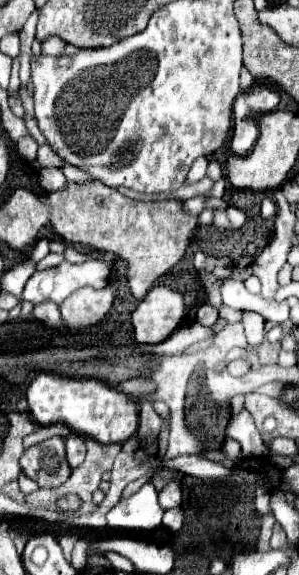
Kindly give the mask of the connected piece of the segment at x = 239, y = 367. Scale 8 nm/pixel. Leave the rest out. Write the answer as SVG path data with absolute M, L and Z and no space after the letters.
M236 359L229 363L227 371L233 376L243 376L251 368L250 363L246 359Z

